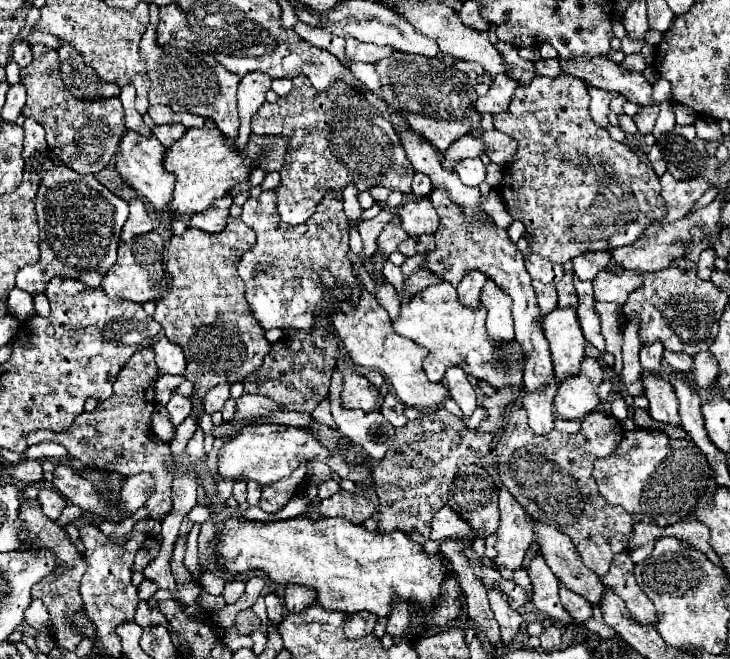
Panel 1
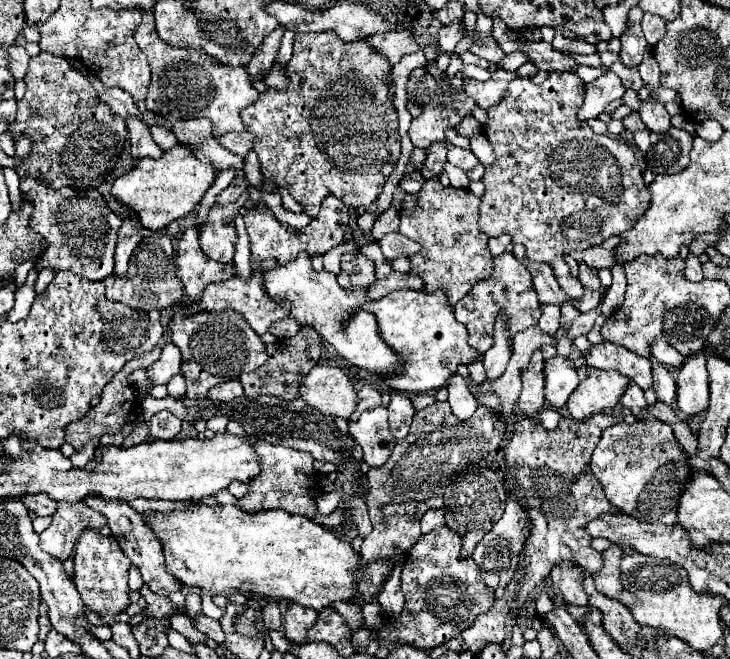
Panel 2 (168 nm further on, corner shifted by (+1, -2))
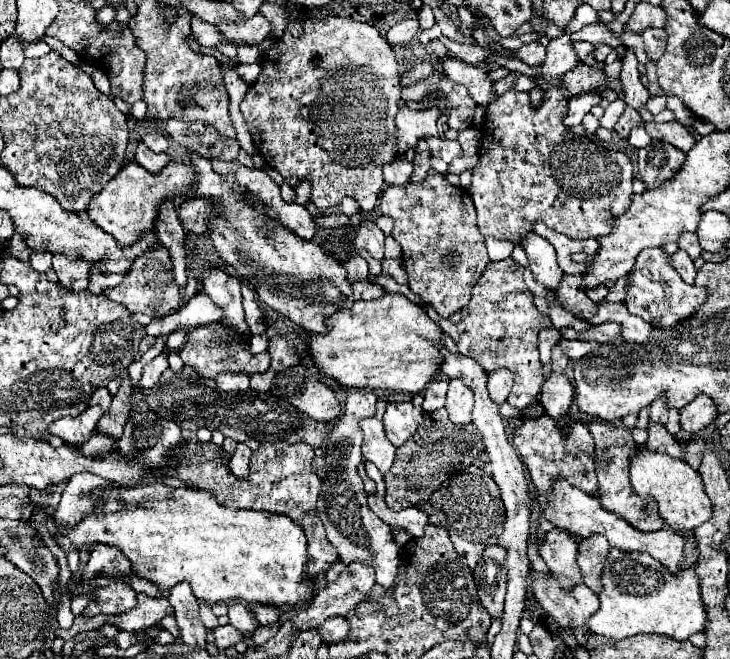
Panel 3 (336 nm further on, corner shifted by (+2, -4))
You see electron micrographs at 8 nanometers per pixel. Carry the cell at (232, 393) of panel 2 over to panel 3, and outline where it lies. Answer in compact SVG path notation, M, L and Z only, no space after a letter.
M224 372L224 374L218 374L216 376L216 384L218 384L218 390L248 390L250 386L250 378L248 374L238 374L238 372Z

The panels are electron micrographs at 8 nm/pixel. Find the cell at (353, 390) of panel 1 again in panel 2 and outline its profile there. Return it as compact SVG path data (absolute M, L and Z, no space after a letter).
M315 366L299 386L301 398L323 414L349 420L357 410L357 390L341 368Z

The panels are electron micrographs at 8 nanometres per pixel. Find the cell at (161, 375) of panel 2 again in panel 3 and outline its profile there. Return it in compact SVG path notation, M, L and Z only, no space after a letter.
M160 354L156 356L152 362L148 362L142 370L142 378L140 378L140 388L152 388L154 384L158 384L160 374L168 368L168 354Z

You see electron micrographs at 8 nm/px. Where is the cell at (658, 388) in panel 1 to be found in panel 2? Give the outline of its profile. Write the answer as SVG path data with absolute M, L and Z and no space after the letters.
M603 342L593 346L583 356L589 366L595 366L599 370L617 370L629 376L631 380L635 380L643 390L649 390L653 386L649 358L637 358L627 348L619 348L611 342Z

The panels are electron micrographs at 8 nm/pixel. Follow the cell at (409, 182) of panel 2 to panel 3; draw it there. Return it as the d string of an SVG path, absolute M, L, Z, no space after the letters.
M396 156L394 162L390 162L388 166L382 166L384 170L384 180L386 184L406 184L410 182L410 174L412 174L412 162L408 162L404 156Z

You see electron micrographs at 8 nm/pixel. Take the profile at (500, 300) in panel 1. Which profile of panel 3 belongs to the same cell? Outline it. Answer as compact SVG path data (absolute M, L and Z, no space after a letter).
M496 370L494 374L490 374L488 392L490 392L490 398L496 404L506 402L508 394L510 394L510 388L512 388L512 374L510 374L510 370Z

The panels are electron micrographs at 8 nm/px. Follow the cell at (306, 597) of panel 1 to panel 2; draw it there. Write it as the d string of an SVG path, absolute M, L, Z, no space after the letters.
M295 602L289 604L285 612L285 638L291 642L305 642L307 630L315 624L317 612Z

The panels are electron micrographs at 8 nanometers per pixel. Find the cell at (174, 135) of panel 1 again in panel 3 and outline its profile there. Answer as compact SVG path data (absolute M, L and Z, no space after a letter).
M150 132L150 134L144 134L140 138L152 152L166 152L168 150L168 138L164 134L158 134L158 132Z

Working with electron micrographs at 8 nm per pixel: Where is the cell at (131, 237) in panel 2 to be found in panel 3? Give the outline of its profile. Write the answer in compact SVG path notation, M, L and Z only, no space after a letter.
M95 264L90 273L88 290L93 294L102 294L110 286L118 286L122 282L122 274L102 274L99 271L99 265Z

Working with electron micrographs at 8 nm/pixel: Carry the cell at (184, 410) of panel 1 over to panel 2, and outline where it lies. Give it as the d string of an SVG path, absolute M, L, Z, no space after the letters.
M163 410L163 412L159 412L159 414L155 414L155 416L151 418L149 436L161 438L161 440L171 440L171 438L175 438L175 436L179 434L181 424L183 424L183 422L181 422L175 414Z

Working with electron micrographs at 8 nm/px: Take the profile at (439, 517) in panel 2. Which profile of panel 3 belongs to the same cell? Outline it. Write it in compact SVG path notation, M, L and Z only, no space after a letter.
M368 496L368 506L382 522L386 522L388 526L396 530L406 530L412 538L420 538L424 534L424 526L428 524L426 512L412 508L412 506L406 510L394 512L394 510L388 510L386 502L378 496Z

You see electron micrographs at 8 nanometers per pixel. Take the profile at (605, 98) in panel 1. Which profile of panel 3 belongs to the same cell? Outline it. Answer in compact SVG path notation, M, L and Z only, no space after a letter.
M588 92L588 94L580 94L568 100L568 114L564 118L566 126L578 126L582 122L582 118L592 110L592 106L600 104L600 94L598 92Z

